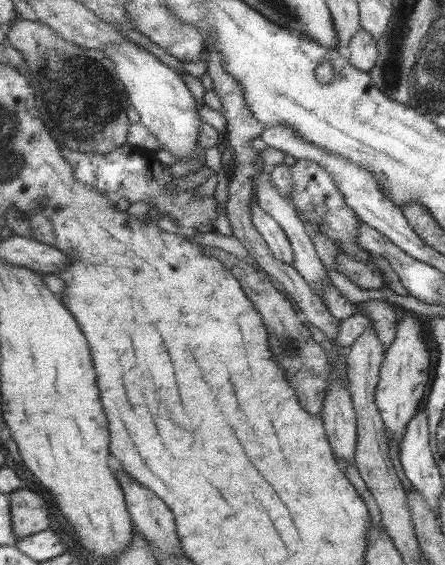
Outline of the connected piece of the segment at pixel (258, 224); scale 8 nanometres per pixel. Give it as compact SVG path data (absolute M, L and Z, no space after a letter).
M256 200L250 201L251 219L255 230L262 235L263 241L269 247L271 254L279 261L290 265L293 260L293 251L290 241L283 233L278 223L274 221L259 205Z

